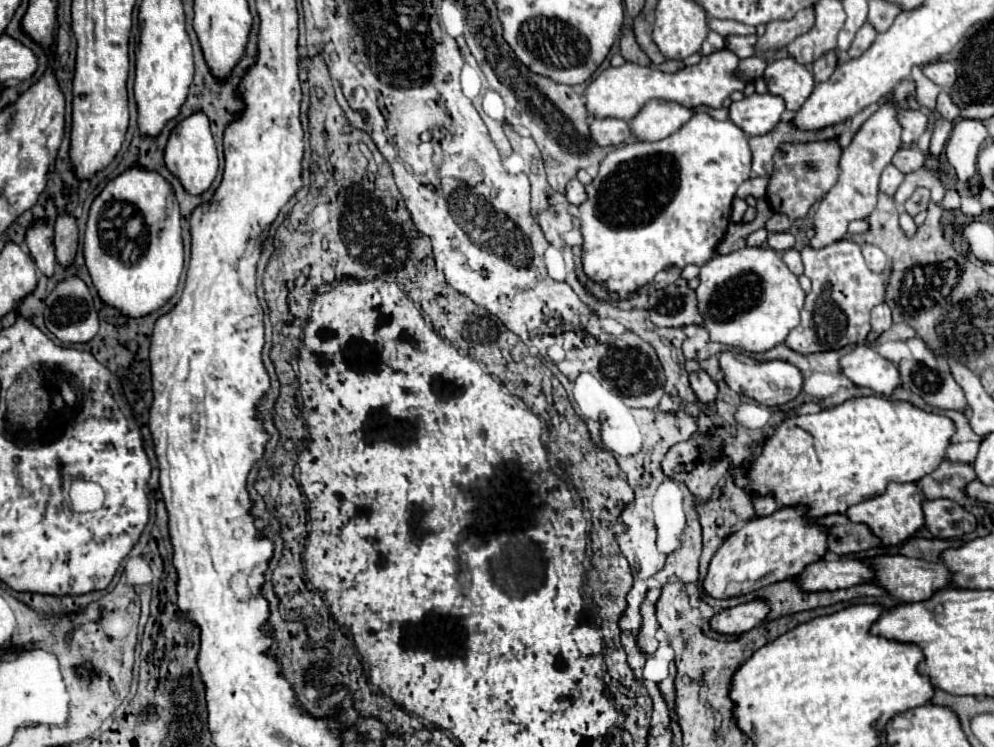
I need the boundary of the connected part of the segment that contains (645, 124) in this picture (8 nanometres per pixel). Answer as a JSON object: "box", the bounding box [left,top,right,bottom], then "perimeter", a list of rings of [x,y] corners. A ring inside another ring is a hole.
{"box":[631,99,693,141],"perimeter":[[[655,99],[649,101],[637,113],[637,119],[633,119],[631,123],[633,123],[633,133],[641,141],[661,141],[673,135],[677,129],[681,129],[691,117],[693,111],[679,103]]]}

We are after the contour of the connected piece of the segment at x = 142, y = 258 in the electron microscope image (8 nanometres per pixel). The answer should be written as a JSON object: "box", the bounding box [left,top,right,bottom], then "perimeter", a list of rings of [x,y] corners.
{"box":[83,167,183,319],"perimeter":[[[131,167],[107,183],[91,205],[83,239],[85,263],[105,305],[137,319],[161,309],[177,293],[183,271],[179,219],[173,189],[159,173]]]}

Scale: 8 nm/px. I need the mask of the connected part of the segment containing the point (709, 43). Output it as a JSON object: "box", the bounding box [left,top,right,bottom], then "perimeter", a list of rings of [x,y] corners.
{"box":[701,31,725,55],"perimeter":[[[709,31],[707,39],[705,39],[703,47],[701,47],[701,53],[703,53],[703,55],[709,55],[709,53],[719,51],[719,49],[723,49],[723,47],[725,47],[725,37],[721,37],[721,35],[715,33],[715,31]]]}

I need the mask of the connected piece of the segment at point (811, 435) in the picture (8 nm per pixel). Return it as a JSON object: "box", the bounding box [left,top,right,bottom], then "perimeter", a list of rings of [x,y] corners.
{"box":[741,397,955,517],"perimeter":[[[853,397],[837,407],[823,409],[807,415],[807,429],[797,425],[795,417],[787,417],[777,431],[765,441],[757,463],[741,475],[741,487],[749,487],[759,495],[773,493],[777,503],[807,505],[811,517],[823,517],[829,513],[845,513],[851,505],[865,499],[883,495],[889,483],[919,481],[933,473],[945,459],[945,451],[955,435],[955,423],[947,415],[927,413],[907,401],[891,401],[887,397]]]}

